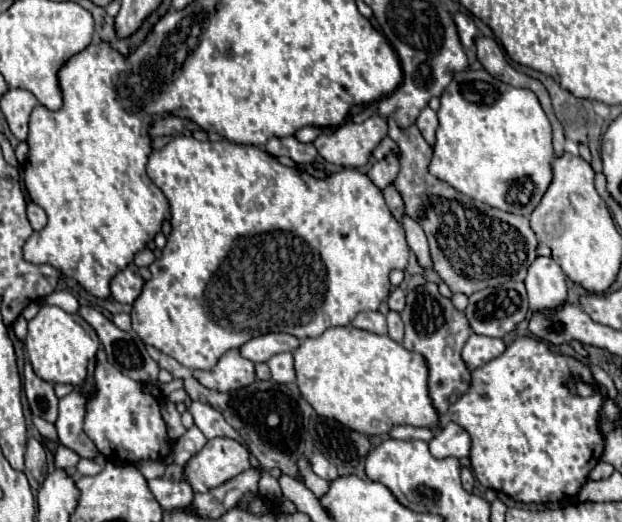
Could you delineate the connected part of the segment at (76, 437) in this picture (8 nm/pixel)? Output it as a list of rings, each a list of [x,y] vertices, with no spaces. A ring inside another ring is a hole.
[[[74,387],[74,391],[60,399],[60,415],[56,421],[60,443],[80,457],[96,459],[100,451],[90,443],[86,433],[82,431],[82,421],[86,413],[86,395],[82,393],[82,387]]]

